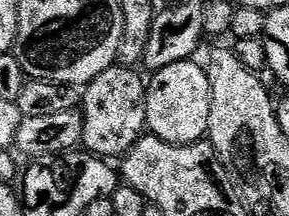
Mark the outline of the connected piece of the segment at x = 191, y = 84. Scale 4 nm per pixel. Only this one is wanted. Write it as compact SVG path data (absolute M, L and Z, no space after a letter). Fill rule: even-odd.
M188 60L169 64L169 68L161 68L150 75L147 82L147 130L156 134L161 140L178 146L188 146L194 142L202 142L208 137L210 116L210 80L207 78L206 69L198 66L198 61Z

